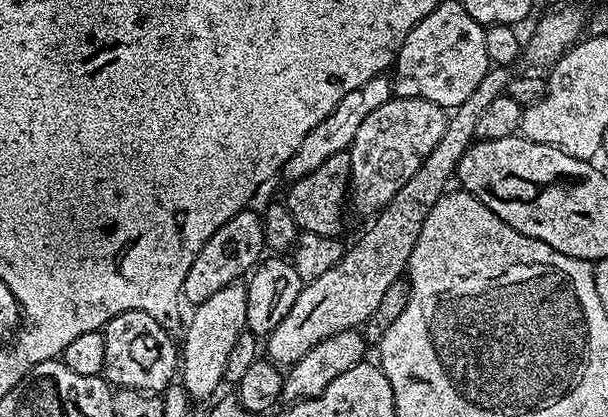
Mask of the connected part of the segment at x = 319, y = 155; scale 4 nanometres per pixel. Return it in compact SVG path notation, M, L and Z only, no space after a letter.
M387 74L374 77L370 81L366 81L366 85L358 85L358 89L346 93L346 97L342 97L342 101L338 101L338 105L334 105L330 117L326 117L326 121L314 125L314 129L310 129L306 133L306 137L302 137L302 145L298 145L298 149L294 149L290 161L286 161L286 165L282 168L283 178L295 181L306 177L310 173L314 173L314 169L318 169L318 165L322 165L328 158L334 157L334 153L348 151L354 141L354 133L358 133L362 121L366 121L366 117L370 117L370 113L374 113L374 109L386 105L386 101L393 98L392 79Z

